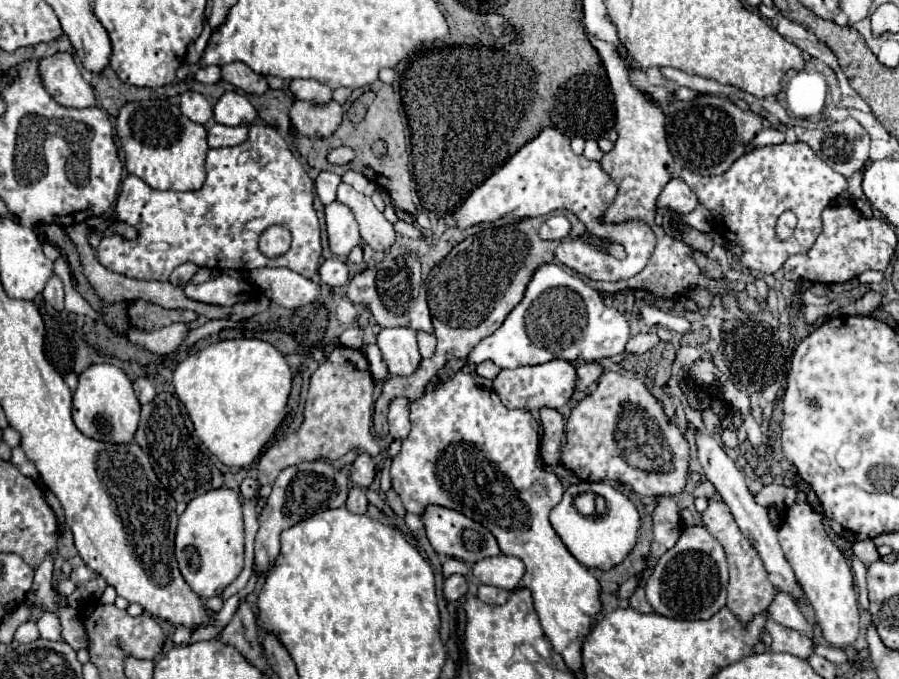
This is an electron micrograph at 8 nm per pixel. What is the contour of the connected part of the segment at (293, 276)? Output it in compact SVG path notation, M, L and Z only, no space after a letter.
M285 267L253 269L247 273L247 279L253 285L257 285L269 301L273 301L281 307L287 307L287 309L297 309L297 307L309 305L321 293L319 285L313 279L307 279Z

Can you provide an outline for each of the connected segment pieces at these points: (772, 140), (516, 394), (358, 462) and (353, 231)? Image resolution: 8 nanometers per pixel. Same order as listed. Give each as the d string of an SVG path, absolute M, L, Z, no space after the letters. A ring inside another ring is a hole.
M765 127L761 129L749 143L747 147L749 149L755 149L755 147L765 147L765 145L775 145L775 143L783 143L785 141L785 135L773 127Z
M553 359L543 365L531 367L517 367L517 369L501 369L499 375L493 379L493 391L501 397L503 405L509 409L527 409L535 411L541 407L563 407L575 393L577 383L577 369L567 359Z
M359 453L351 465L351 481L359 487L369 487L375 477L375 463L369 453Z
M333 201L325 207L325 223L329 235L329 249L339 257L347 257L355 245L361 245L357 221L345 205Z

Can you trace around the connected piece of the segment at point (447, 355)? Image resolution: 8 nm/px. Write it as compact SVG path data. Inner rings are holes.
M547 215L519 219L519 221L483 229L463 239L459 245L455 245L447 253L447 257L431 269L425 281L425 289L427 289L427 301L429 301L433 325L435 325L437 351L431 359L423 359L413 375L389 377L383 383L373 413L373 431L377 437L385 439L389 435L387 411L389 411L389 403L395 397L405 397L409 399L409 403L423 397L429 381L445 367L447 361L465 359L481 339L493 335L501 327L501 323L511 313L511 309L523 299L523 293L533 273L543 263L555 263L553 253L559 243L543 241L539 237L539 227L543 225L543 221L547 221Z

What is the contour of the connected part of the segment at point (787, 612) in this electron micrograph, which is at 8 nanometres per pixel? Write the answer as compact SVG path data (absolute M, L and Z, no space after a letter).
M777 593L775 601L771 603L771 609L767 611L771 619L775 619L777 623L795 629L803 635L807 635L809 639L815 637L813 625L803 617L803 613L799 611L799 607L795 605L795 601L791 601L791 597L787 597L787 593Z

